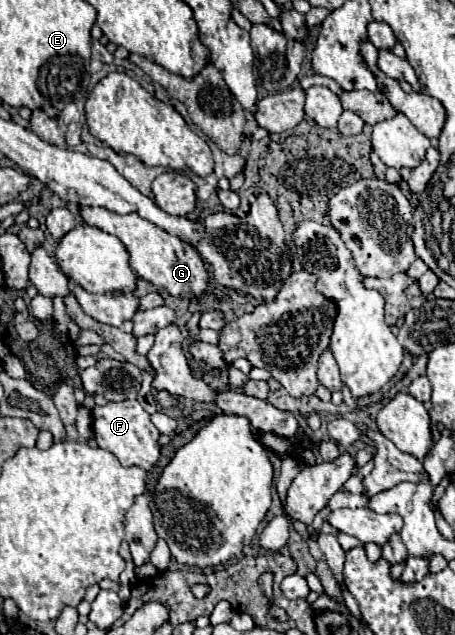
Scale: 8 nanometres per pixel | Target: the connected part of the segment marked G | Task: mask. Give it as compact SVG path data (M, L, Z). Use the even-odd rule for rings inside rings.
M80 207L80 217L84 223L94 225L102 229L104 233L110 233L118 237L126 251L130 253L130 267L132 271L150 281L154 287L168 291L174 297L180 299L192 299L194 295L200 295L208 287L208 275L202 257L198 251L184 243L180 237L160 229L158 225L150 223L148 219L142 219L138 213L128 213L128 215L118 215L102 207Z

